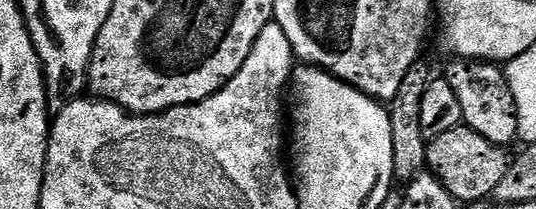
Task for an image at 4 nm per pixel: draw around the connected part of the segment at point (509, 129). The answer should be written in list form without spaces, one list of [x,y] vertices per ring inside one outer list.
[[[456,59],[453,62],[446,73],[446,79],[450,87],[454,87],[454,95],[458,95],[458,103],[462,103],[464,124],[478,131],[482,139],[490,139],[490,143],[511,146],[511,141],[515,142],[519,138],[520,119],[505,70],[491,61]]]

